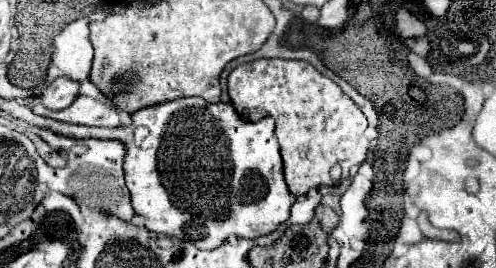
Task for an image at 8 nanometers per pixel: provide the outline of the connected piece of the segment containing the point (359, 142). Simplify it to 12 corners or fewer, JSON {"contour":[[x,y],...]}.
{"contour":[[304,60],[228,76],[244,120],[276,120],[294,196],[366,158],[368,122]]}

